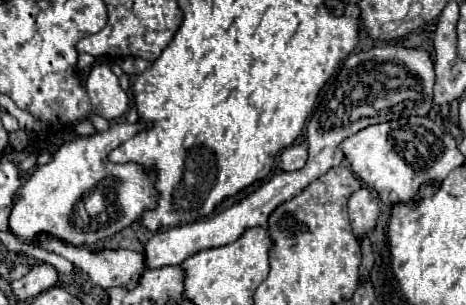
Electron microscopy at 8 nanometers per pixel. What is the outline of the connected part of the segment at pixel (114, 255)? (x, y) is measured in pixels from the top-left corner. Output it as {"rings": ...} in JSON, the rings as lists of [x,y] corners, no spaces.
{"rings":[[[38,233],[36,235],[36,241],[34,241],[38,247],[50,251],[50,253],[56,253],[64,259],[68,259],[70,263],[74,263],[76,267],[80,267],[94,285],[100,285],[104,289],[108,287],[134,287],[136,283],[136,277],[146,269],[144,265],[144,255],[142,253],[134,253],[130,249],[102,249],[102,251],[88,251],[86,247],[74,247],[70,243],[64,243],[60,241],[58,237],[50,235],[50,233]]]}

